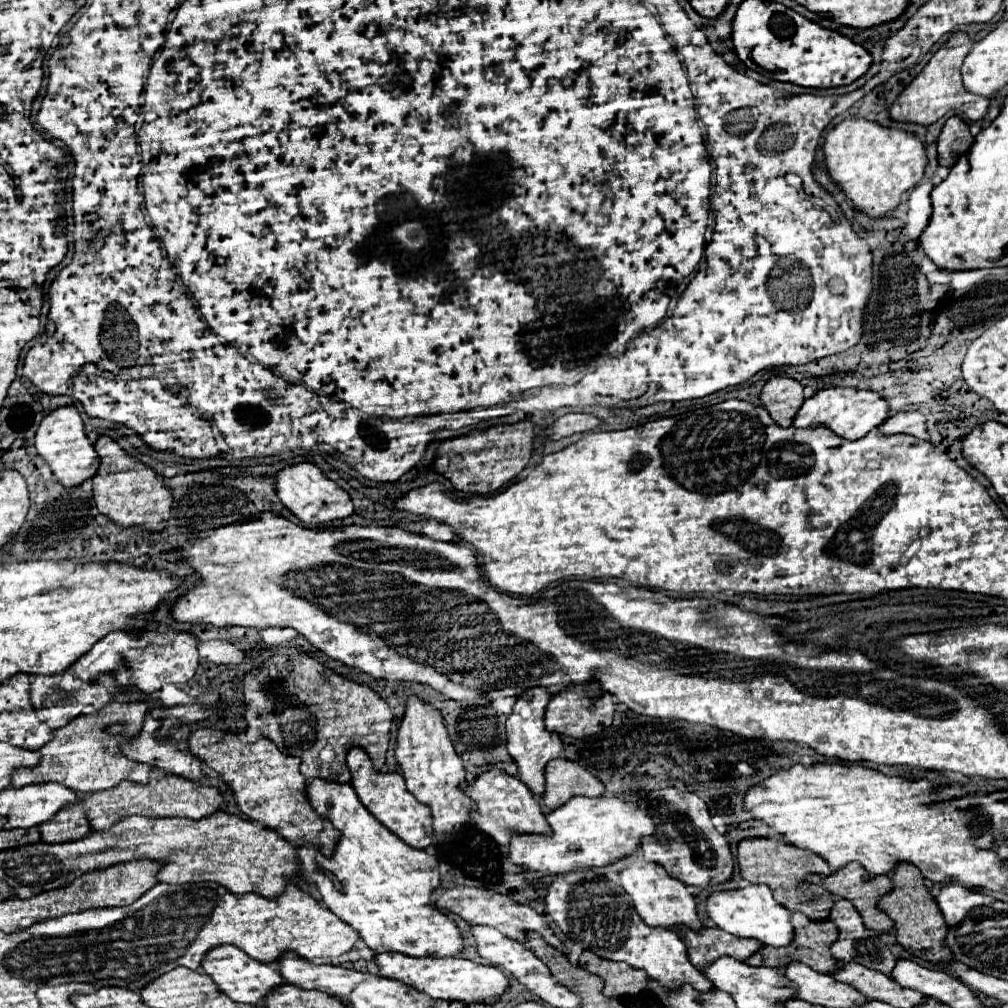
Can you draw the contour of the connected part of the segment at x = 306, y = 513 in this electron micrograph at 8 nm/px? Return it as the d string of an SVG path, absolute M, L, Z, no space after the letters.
M299 462L279 470L275 474L275 492L283 502L283 506L287 506L307 526L319 526L353 514L353 502L349 494L343 488L339 488L335 482L325 478L321 470L311 462Z

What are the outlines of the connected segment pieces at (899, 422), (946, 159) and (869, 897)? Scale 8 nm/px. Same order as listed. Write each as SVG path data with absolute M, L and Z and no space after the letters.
M897 412L883 420L877 428L881 434L911 434L915 438L927 440L925 416L919 412Z
M951 116L937 138L939 164L951 168L957 162L957 158L971 148L971 144L973 136L969 132L967 122L963 122L959 116Z
M849 862L847 866L839 868L837 872L829 874L829 876L819 876L819 874L809 874L807 876L807 882L813 882L813 884L821 884L821 886L827 886L835 896L839 898L847 898L855 904L855 910L861 914L863 918L863 924L871 930L877 930L877 932L887 932L893 928L893 922L887 914L883 914L879 908L877 908L877 900L879 896L887 894L891 890L891 880L887 874L867 874L867 870L863 870L863 866L859 862Z

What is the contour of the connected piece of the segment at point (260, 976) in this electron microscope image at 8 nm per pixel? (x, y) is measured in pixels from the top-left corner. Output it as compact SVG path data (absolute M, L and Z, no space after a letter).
M221 944L213 950L207 952L207 956L201 962L201 968L205 974L209 974L215 984L221 988L221 992L225 992L231 1000L235 1002L245 1002L245 1004L255 1004L261 1006L261 998L275 986L283 984L283 978L279 978L279 972L265 962L257 962L253 958L249 958L247 954L243 954L239 948L231 946L231 944Z

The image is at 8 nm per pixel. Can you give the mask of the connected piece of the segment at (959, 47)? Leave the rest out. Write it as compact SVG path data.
M957 32L953 34L945 46L941 46L931 60L927 62L927 66L913 78L913 82L899 94L899 98L893 102L889 114L893 120L899 122L917 122L923 126L929 126L933 122L937 122L943 114L947 114L949 110L961 110L967 114L969 120L981 120L987 114L989 108L989 100L979 96L979 94L971 94L965 90L963 82L961 82L961 72L959 66L963 62L963 58L971 52L973 40L965 34L965 32Z

